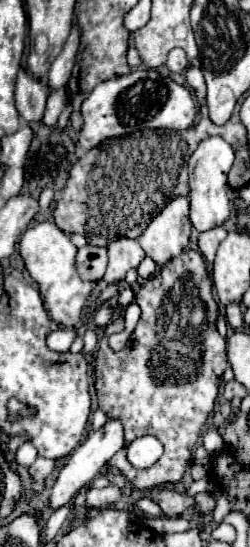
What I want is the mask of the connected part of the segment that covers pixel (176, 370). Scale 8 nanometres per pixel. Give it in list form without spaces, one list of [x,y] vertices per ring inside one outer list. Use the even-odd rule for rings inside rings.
[[[196,250],[182,252],[178,260],[170,260],[164,268],[160,268],[154,276],[150,276],[136,294],[136,302],[142,308],[142,316],[130,336],[130,344],[120,352],[112,352],[108,348],[108,336],[124,328],[122,316],[108,324],[108,328],[104,330],[98,342],[96,392],[98,392],[98,404],[106,412],[106,416],[118,418],[124,426],[126,446],[118,450],[108,464],[118,468],[134,488],[152,490],[154,486],[160,484],[178,484],[184,478],[188,464],[192,462],[192,452],[198,444],[200,430],[214,410],[218,382],[222,372],[226,370],[226,340],[216,330],[218,306],[212,298],[212,280],[208,276],[202,254]],[[148,434],[156,436],[164,444],[164,454],[158,458],[158,462],[152,468],[140,470],[128,462],[126,448],[132,440]]]

